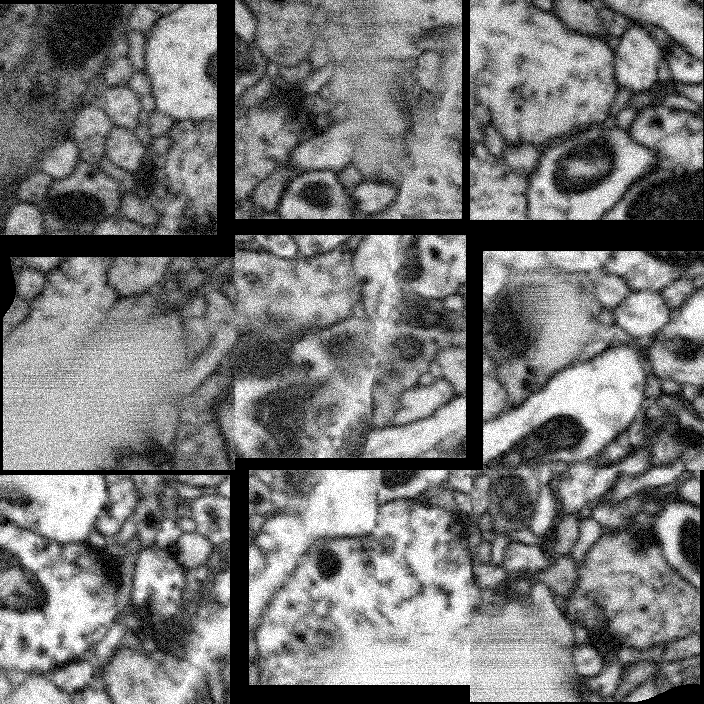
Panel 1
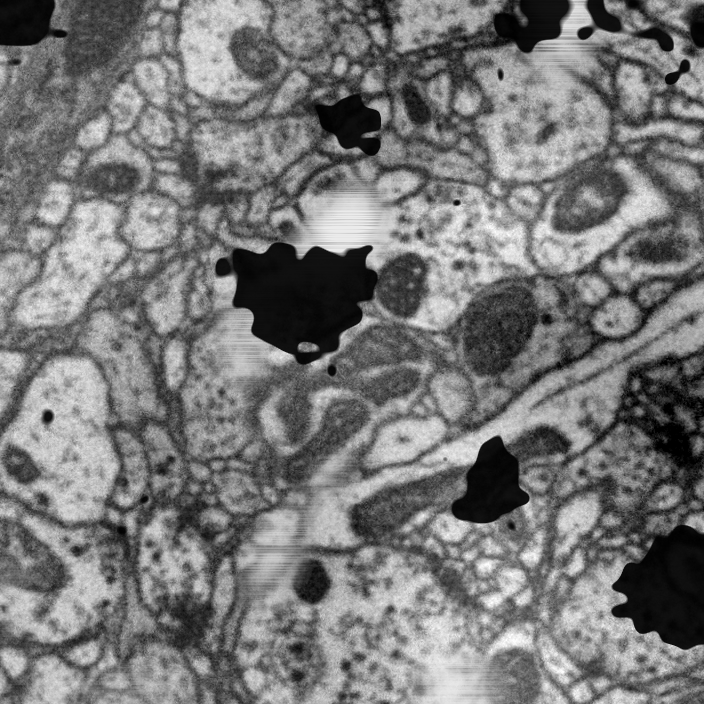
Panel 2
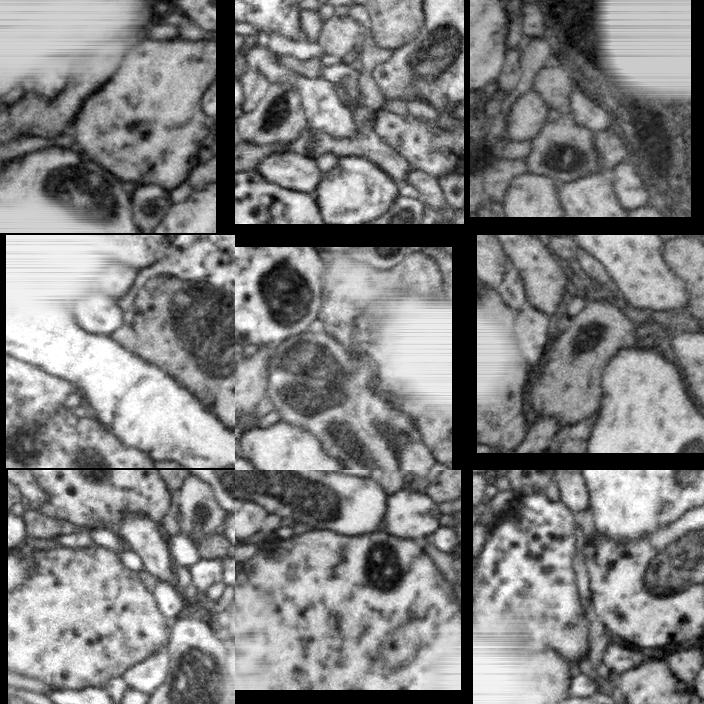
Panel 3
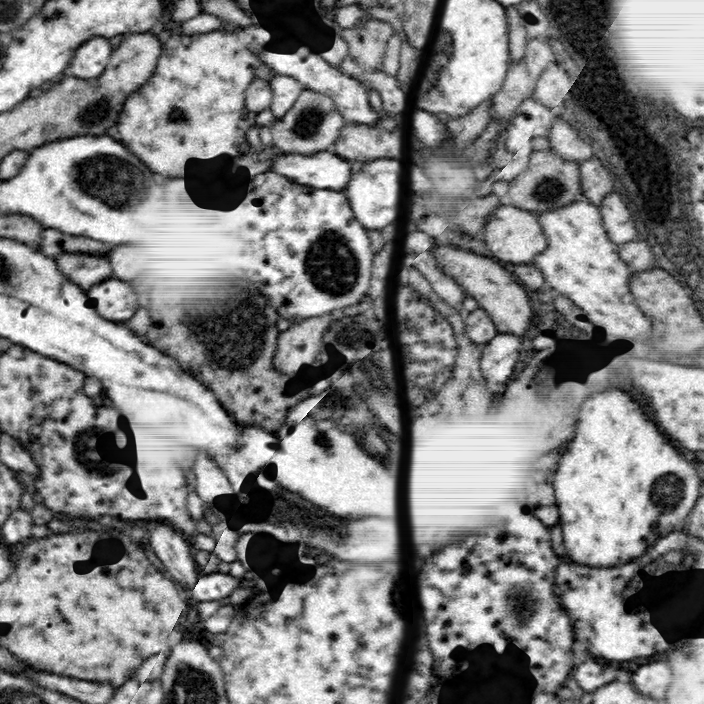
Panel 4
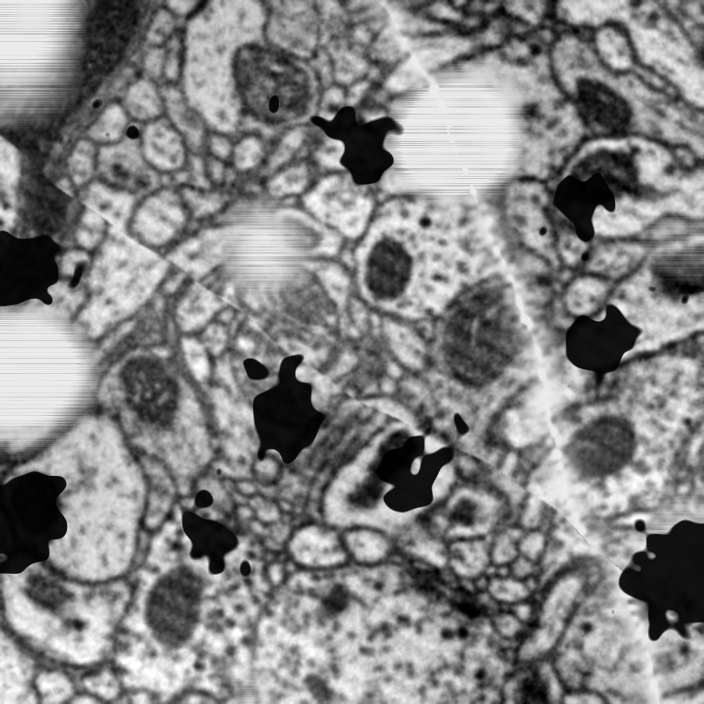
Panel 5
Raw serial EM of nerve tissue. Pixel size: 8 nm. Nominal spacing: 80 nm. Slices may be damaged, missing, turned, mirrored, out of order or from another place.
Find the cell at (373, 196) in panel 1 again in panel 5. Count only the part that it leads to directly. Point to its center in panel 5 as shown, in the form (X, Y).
(391, 181)

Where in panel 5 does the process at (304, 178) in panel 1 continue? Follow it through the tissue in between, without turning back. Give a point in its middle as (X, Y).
(341, 200)

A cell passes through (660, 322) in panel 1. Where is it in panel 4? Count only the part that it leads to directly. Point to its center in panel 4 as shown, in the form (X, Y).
(114, 301)

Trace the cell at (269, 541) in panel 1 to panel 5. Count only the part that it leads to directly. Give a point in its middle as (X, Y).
(313, 546)

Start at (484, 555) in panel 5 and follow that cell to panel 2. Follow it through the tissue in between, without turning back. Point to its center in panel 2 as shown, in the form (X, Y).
(452, 526)

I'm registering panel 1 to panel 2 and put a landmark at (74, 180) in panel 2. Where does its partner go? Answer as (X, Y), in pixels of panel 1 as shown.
(50, 207)

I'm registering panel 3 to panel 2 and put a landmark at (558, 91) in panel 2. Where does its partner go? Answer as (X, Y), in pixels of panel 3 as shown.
(125, 89)

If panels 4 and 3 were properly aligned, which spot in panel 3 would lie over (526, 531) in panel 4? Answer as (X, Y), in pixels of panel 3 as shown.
(556, 518)

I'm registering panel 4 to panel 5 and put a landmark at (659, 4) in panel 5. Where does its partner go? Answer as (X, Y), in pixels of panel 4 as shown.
(44, 9)

